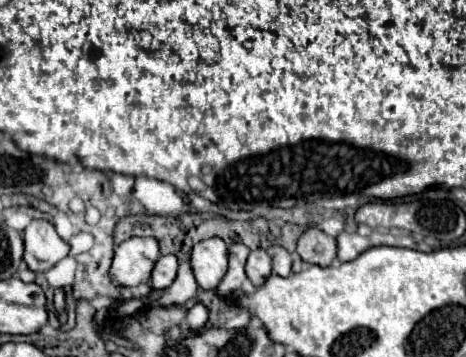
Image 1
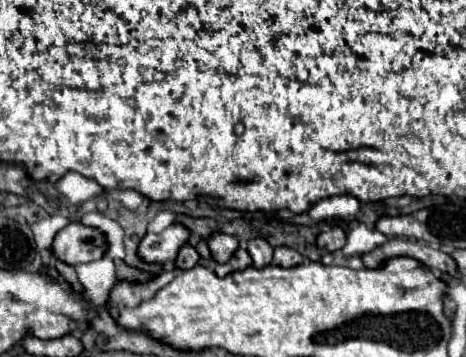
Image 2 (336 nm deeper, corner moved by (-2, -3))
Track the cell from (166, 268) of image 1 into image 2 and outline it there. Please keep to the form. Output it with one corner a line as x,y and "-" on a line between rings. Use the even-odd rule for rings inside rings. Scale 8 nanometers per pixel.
184,244
178,252
178,258
176,258
176,268
194,268
198,264
200,256
198,252
190,246
190,244

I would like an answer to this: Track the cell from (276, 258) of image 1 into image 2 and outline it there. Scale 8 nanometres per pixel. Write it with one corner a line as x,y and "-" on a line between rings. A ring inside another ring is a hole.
282,246
282,248
276,248
276,250
274,250
274,260
272,260
272,264
276,264
276,266
292,268
292,266
298,266
298,264
302,264
302,262
304,262
304,258
302,258
296,250
292,250
292,248

